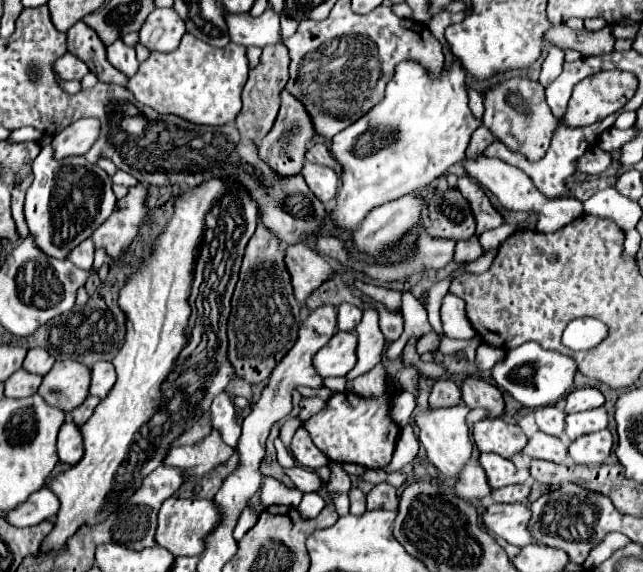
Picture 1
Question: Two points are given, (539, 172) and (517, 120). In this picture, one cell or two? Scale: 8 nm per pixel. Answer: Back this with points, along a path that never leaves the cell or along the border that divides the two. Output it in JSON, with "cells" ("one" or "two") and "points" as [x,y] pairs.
{"cells":"two","points":[[498,140],[503,145],[506,145],[507,149],[524,155],[529,161],[537,162],[547,154],[553,133],[558,127],[559,122]]}

